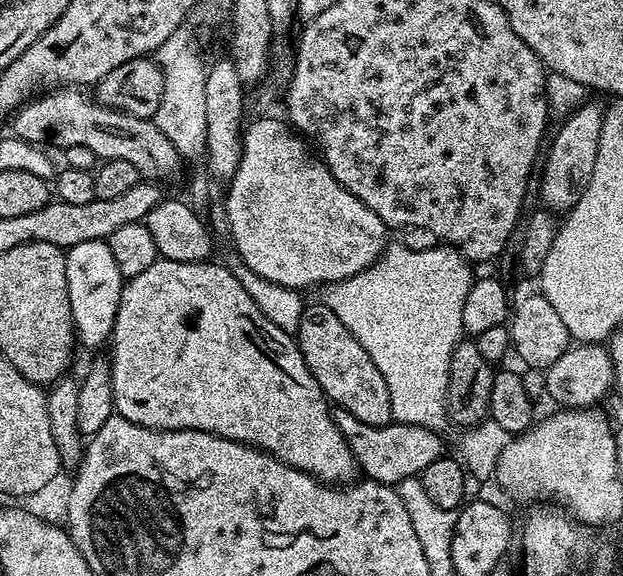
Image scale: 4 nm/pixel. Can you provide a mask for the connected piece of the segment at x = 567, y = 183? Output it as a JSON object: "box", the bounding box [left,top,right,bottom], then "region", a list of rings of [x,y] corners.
{"box":[541,105,602,213],"region":[[[582,105],[564,116],[561,128],[553,135],[553,144],[543,155],[545,168],[541,171],[541,199],[550,212],[567,213],[583,197],[583,189],[591,185],[591,173],[595,173],[595,157],[599,153],[599,133],[602,112],[590,105]]]}

